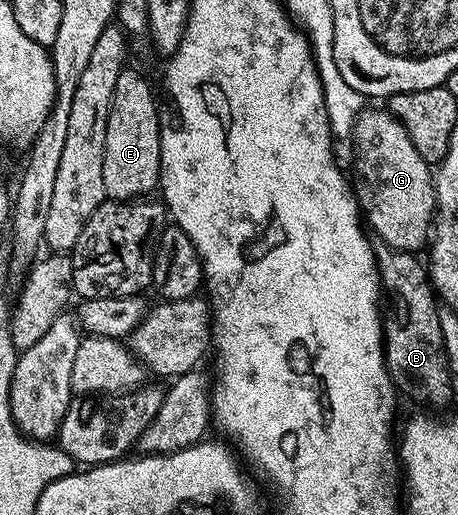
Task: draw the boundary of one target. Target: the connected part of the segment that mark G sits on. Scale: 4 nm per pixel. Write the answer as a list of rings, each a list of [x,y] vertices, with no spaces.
[[[365,109],[357,117],[353,140],[355,139],[355,171],[363,184],[357,187],[359,209],[366,226],[380,238],[379,241],[398,251],[419,253],[428,246],[429,236],[433,230],[435,218],[435,181],[429,164],[413,149],[413,141],[409,141],[409,133],[386,109],[371,111]]]

